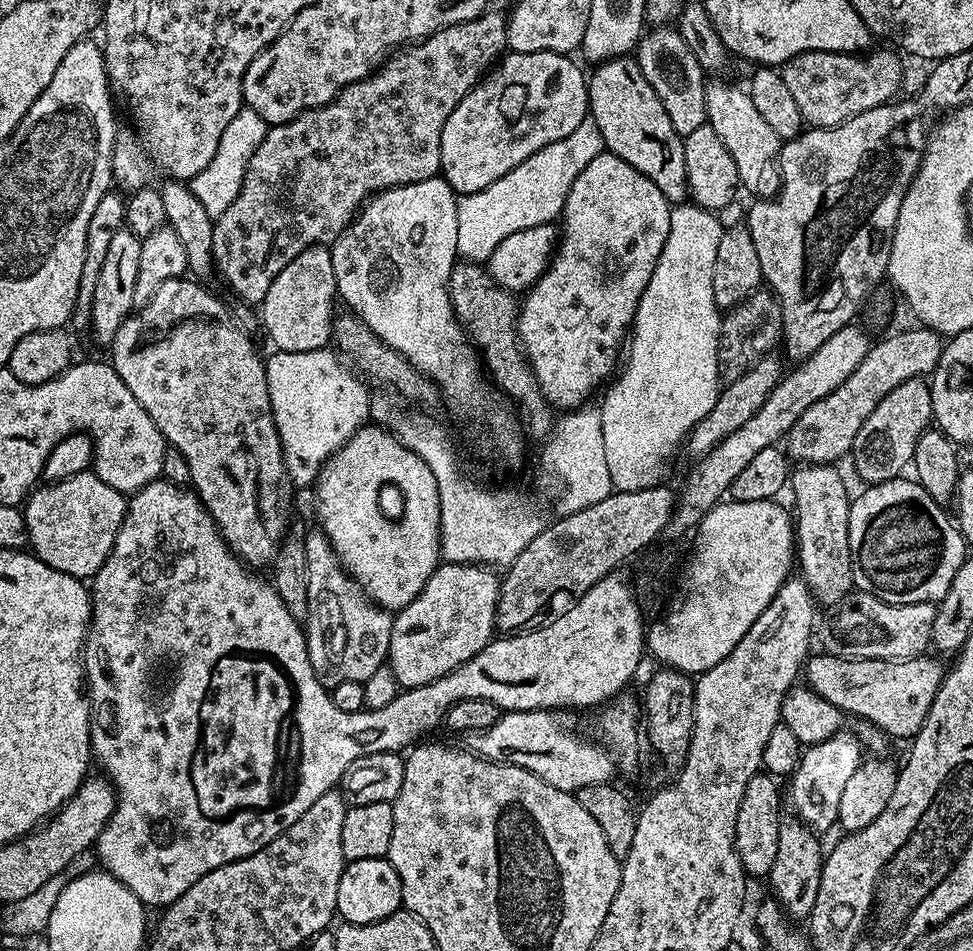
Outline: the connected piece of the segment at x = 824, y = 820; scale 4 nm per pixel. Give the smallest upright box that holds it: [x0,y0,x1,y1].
[786,730,862,834]

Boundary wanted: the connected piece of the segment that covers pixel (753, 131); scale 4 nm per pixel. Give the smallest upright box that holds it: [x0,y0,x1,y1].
[704,78,781,198]

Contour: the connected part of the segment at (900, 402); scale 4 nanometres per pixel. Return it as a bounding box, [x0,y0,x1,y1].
[850,376,932,484]

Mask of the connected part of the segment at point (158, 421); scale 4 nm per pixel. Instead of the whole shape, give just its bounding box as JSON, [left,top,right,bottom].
[110,278,289,570]

